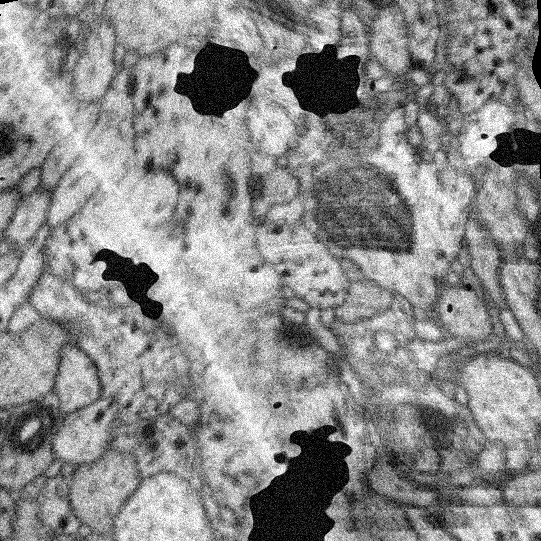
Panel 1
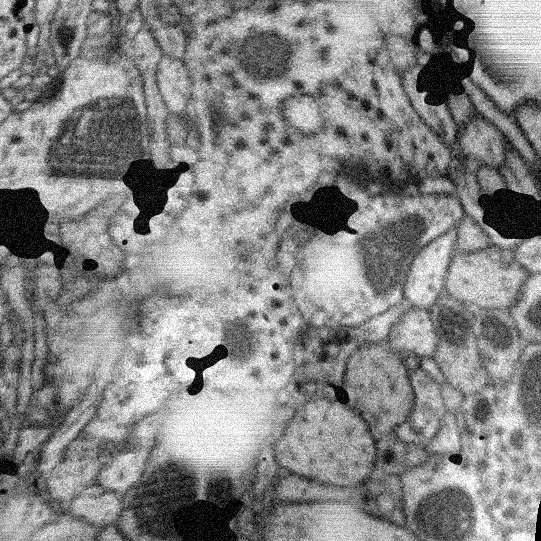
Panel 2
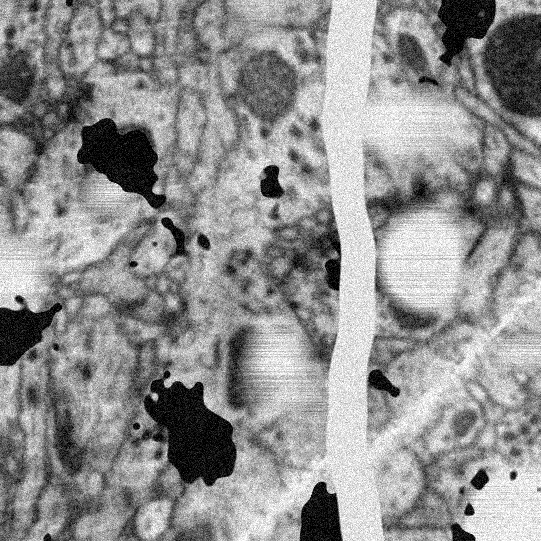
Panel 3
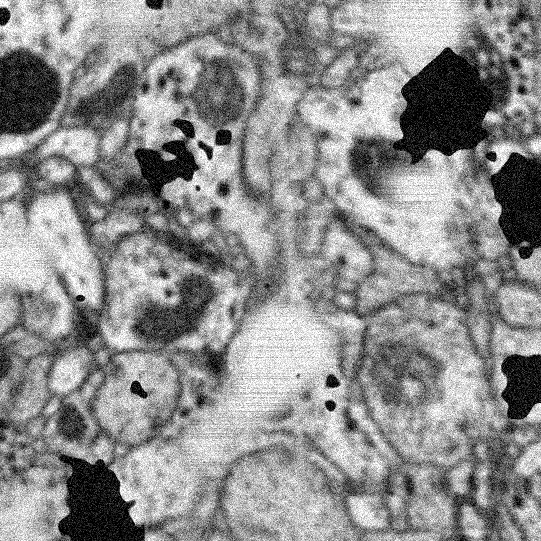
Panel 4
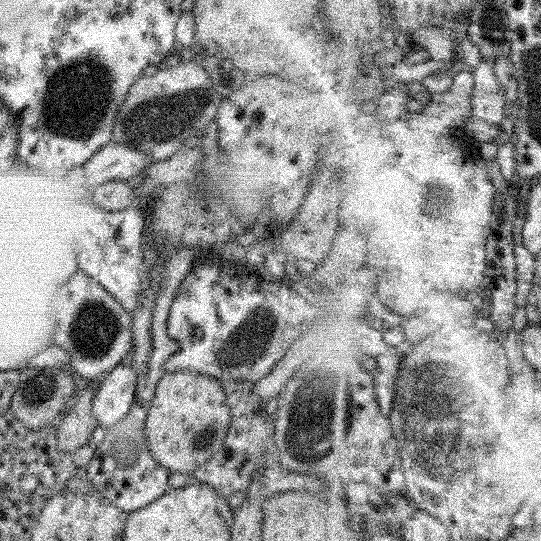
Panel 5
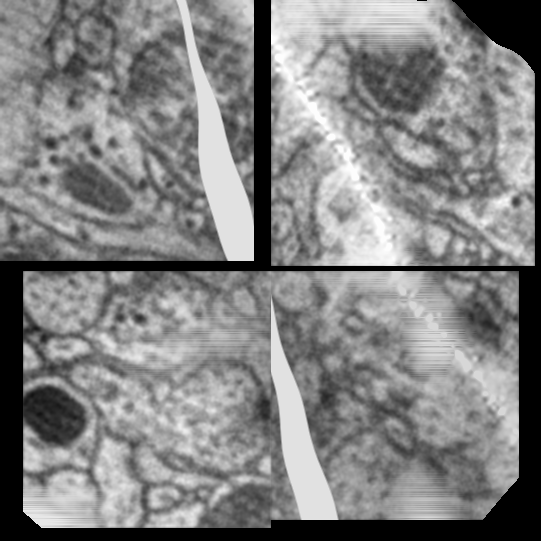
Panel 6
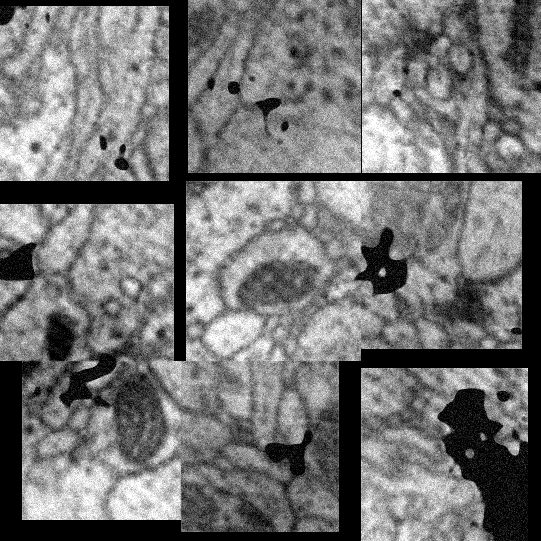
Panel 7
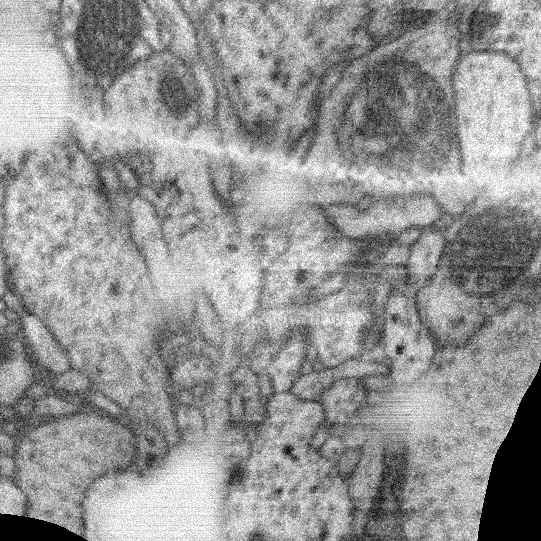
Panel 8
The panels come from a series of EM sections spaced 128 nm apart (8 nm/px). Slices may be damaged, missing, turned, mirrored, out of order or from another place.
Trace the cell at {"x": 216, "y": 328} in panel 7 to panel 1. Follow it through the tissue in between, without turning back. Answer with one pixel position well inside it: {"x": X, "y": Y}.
{"x": 80, "y": 182}

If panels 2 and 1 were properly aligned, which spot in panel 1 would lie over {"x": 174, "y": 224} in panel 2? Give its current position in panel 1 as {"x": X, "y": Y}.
{"x": 281, "y": 278}

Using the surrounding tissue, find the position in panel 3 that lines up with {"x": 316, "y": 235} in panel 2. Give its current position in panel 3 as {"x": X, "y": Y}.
{"x": 311, "y": 269}

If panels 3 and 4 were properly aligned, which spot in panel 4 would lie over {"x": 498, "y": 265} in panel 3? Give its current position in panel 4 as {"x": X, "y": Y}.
{"x": 61, "y": 264}

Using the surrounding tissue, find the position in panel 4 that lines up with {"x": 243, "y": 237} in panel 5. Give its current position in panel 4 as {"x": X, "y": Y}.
{"x": 179, "y": 217}

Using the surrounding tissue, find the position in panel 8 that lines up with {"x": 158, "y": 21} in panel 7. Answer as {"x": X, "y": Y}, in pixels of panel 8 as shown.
{"x": 272, "y": 300}

